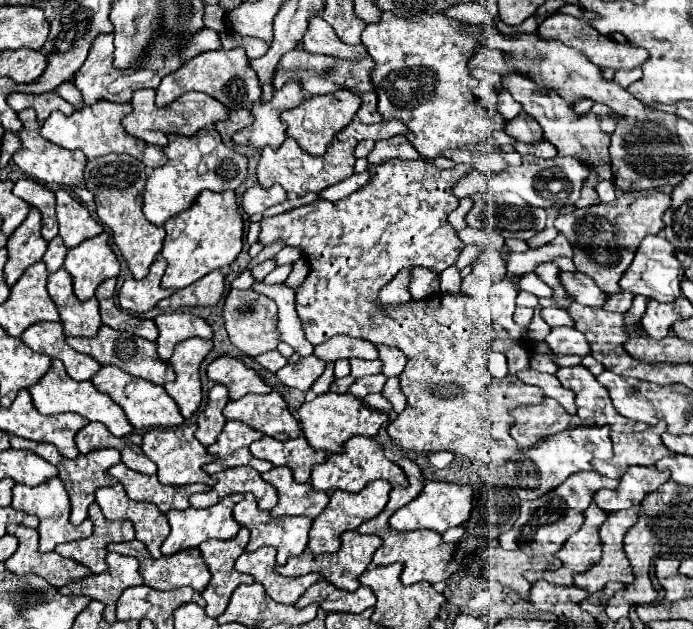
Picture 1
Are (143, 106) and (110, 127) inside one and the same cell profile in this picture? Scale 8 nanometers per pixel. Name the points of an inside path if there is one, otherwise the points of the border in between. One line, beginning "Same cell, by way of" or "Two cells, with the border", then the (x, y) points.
Two cells, with the border (130, 103), (133, 110), (121, 121), (126, 132), (148, 144), (163, 148)

